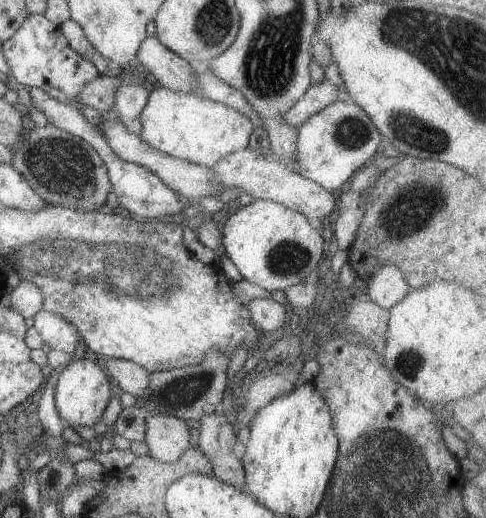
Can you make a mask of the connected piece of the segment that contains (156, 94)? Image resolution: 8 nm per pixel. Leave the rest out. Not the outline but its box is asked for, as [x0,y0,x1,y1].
[140,88,255,167]

